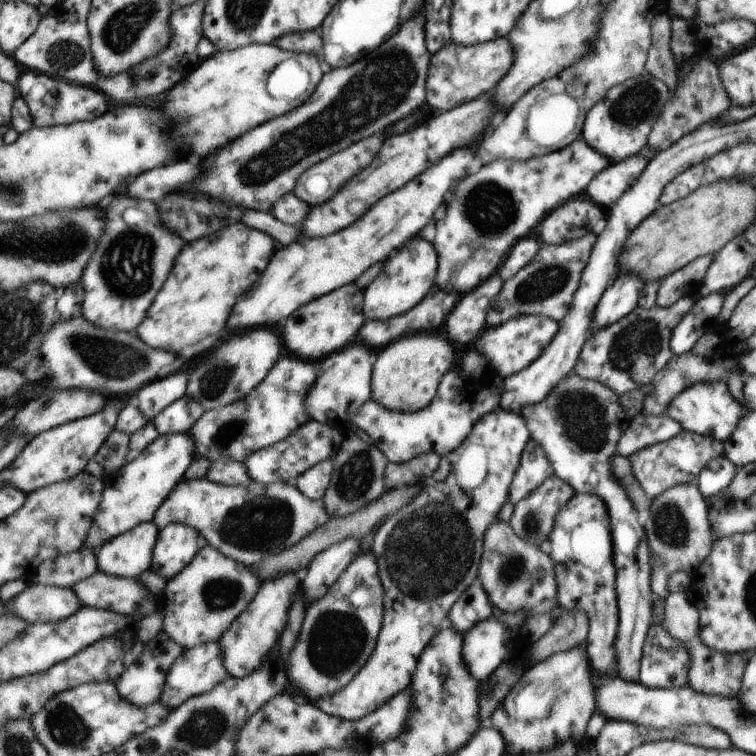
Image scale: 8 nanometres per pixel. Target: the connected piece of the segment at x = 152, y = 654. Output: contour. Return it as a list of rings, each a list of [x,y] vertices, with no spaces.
[[[159,631],[155,639],[151,639],[142,646],[141,654],[135,662],[115,680],[119,692],[138,707],[144,707],[159,700],[162,690],[165,688],[167,671],[173,661],[177,661],[177,658],[182,656],[183,651],[183,648],[174,639],[169,638],[165,631]]]

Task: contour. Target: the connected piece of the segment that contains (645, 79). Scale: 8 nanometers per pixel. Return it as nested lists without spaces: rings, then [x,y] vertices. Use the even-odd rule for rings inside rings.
[[[645,72],[615,85],[597,104],[587,112],[582,122],[581,137],[615,164],[639,154],[646,146],[650,130],[661,117],[663,105],[670,97],[667,85],[654,75]]]

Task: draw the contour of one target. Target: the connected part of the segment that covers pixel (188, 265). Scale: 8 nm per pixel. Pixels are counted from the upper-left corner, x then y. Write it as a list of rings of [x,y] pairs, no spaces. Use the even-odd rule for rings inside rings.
[[[241,222],[225,226],[213,236],[199,238],[199,242],[187,242],[187,246],[183,246],[183,254],[177,256],[179,262],[175,262],[175,266],[171,267],[171,278],[167,278],[162,284],[162,288],[155,295],[155,302],[151,304],[143,322],[139,323],[135,334],[150,347],[175,352],[181,352],[185,346],[193,347],[195,342],[199,342],[205,336],[211,334],[217,336],[217,332],[225,328],[225,322],[229,322],[227,316],[231,312],[231,306],[245,290],[249,290],[255,284],[255,280],[267,266],[271,254],[273,254],[273,240],[270,235]]]

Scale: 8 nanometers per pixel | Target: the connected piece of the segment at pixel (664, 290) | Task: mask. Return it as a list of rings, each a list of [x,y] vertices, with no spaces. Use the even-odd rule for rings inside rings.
[[[706,254],[703,258],[695,258],[681,269],[659,280],[656,305],[666,307],[673,305],[681,297],[692,297],[696,294],[713,257],[714,254]]]

